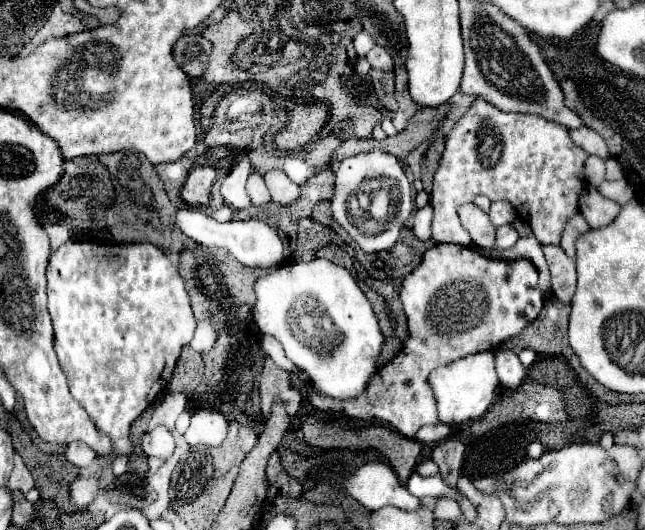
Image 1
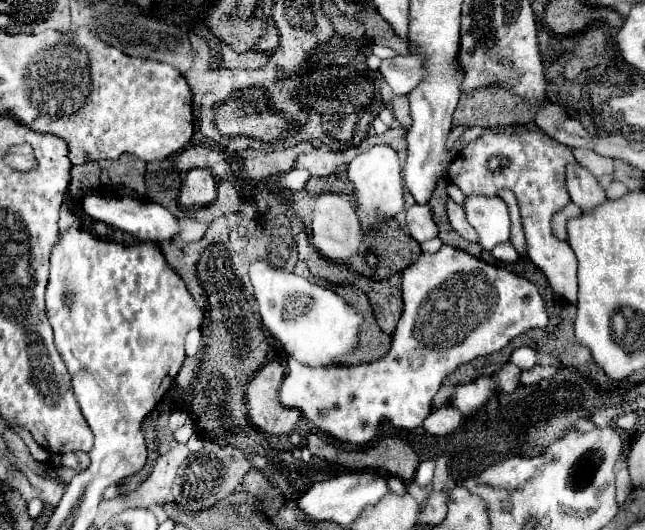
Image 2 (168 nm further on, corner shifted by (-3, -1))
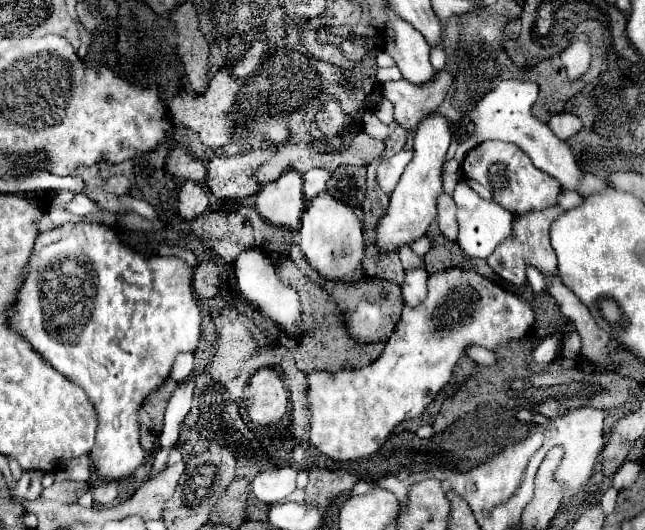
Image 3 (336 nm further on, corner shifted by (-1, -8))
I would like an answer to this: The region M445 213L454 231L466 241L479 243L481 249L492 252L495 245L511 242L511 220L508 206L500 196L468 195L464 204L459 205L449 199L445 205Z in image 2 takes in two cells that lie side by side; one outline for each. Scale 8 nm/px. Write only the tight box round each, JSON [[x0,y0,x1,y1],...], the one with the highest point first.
[[463,195,511,252],[445,199,477,242]]

